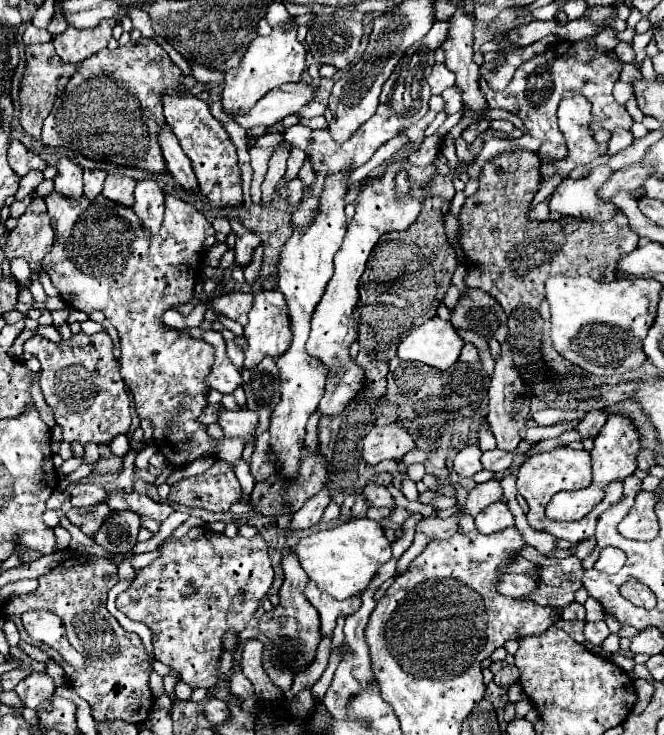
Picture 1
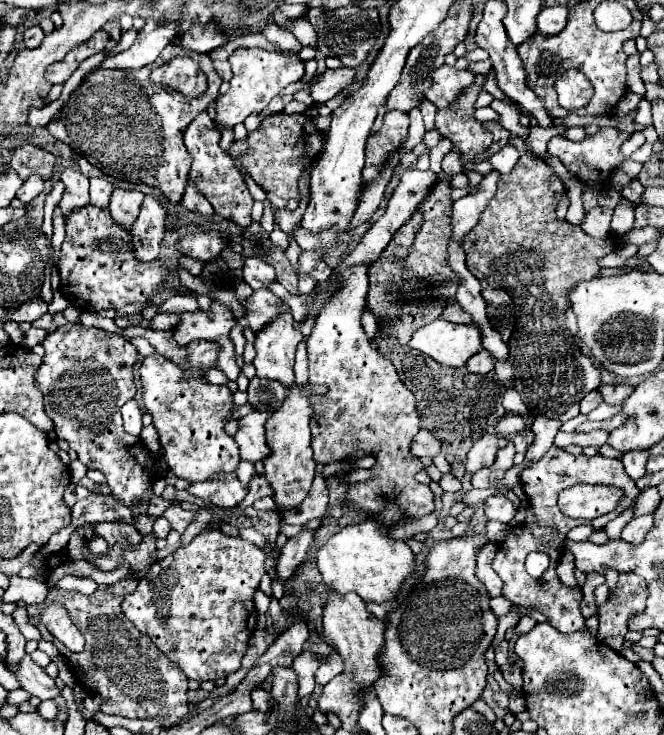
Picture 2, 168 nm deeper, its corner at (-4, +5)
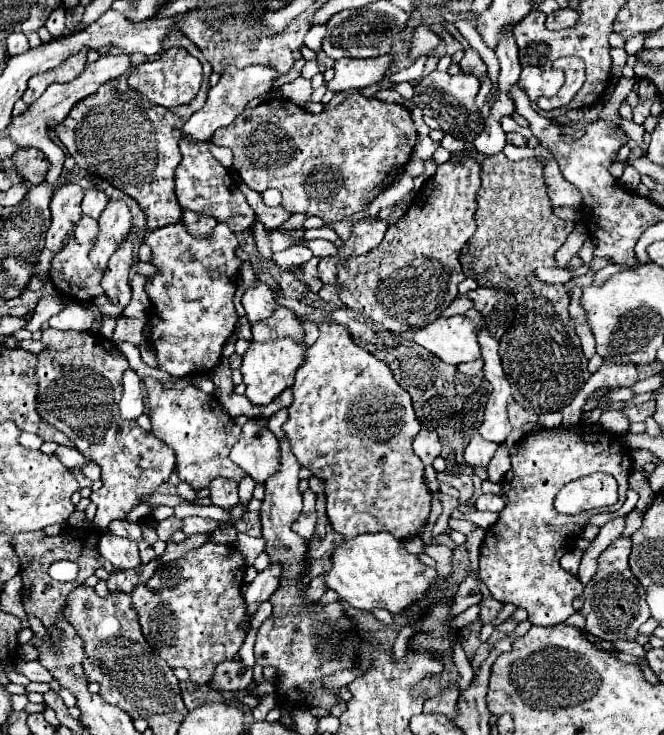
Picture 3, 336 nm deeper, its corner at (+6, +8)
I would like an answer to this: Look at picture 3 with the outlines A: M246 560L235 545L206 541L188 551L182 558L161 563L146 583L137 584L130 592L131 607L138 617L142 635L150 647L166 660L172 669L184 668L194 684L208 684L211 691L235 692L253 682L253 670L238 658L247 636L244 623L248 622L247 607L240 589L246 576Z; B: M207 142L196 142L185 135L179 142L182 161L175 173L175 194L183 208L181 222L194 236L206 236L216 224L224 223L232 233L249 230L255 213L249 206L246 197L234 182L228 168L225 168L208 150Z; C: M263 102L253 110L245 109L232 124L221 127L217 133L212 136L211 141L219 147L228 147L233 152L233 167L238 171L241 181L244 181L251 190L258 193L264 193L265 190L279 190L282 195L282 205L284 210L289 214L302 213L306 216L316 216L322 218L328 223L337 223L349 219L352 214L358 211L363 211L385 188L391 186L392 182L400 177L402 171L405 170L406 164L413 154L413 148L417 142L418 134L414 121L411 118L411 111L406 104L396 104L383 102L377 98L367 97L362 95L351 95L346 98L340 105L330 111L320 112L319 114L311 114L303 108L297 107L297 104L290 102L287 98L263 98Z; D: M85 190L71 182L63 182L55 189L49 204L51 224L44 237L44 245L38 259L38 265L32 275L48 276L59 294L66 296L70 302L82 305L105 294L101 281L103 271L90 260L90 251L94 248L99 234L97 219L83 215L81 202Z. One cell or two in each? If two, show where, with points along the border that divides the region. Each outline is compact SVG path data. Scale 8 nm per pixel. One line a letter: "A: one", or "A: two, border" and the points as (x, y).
A: two, border (237, 658), (222, 661), (216, 667), (208, 683)
B: two, border (183, 209), (188, 208), (211, 215), (219, 222)
C: one
D: two, border (83, 215), (70, 233), (69, 238), (51, 258), (48, 273)

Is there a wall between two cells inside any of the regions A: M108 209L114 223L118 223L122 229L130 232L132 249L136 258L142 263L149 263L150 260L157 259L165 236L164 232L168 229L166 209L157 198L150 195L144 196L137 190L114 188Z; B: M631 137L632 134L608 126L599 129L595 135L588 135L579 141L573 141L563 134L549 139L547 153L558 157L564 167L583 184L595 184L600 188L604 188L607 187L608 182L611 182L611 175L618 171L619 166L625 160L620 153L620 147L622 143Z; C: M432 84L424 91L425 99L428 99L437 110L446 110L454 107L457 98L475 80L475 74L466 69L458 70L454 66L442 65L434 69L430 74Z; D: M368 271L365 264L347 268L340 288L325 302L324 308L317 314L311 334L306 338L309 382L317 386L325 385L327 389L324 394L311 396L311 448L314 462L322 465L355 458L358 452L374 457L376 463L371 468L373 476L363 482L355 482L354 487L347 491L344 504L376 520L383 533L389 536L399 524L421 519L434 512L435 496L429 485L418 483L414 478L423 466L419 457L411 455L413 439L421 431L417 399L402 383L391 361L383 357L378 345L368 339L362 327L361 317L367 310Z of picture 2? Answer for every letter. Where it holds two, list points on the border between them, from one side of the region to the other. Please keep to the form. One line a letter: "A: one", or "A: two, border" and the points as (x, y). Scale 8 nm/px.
A: two, border (144, 196), (138, 214), (129, 230)
B: one
C: one
D: one

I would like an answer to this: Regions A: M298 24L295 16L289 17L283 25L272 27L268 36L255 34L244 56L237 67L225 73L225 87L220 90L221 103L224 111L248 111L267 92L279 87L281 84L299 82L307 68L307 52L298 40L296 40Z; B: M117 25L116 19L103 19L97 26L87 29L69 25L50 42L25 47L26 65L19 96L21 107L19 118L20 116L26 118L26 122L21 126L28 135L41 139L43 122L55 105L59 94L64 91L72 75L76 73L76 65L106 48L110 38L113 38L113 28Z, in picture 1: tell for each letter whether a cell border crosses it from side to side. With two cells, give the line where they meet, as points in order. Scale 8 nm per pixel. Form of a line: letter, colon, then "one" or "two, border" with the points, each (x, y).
A: one
B: two, border (51, 41), (56, 54), (64, 62), (72, 62), (75, 65)

